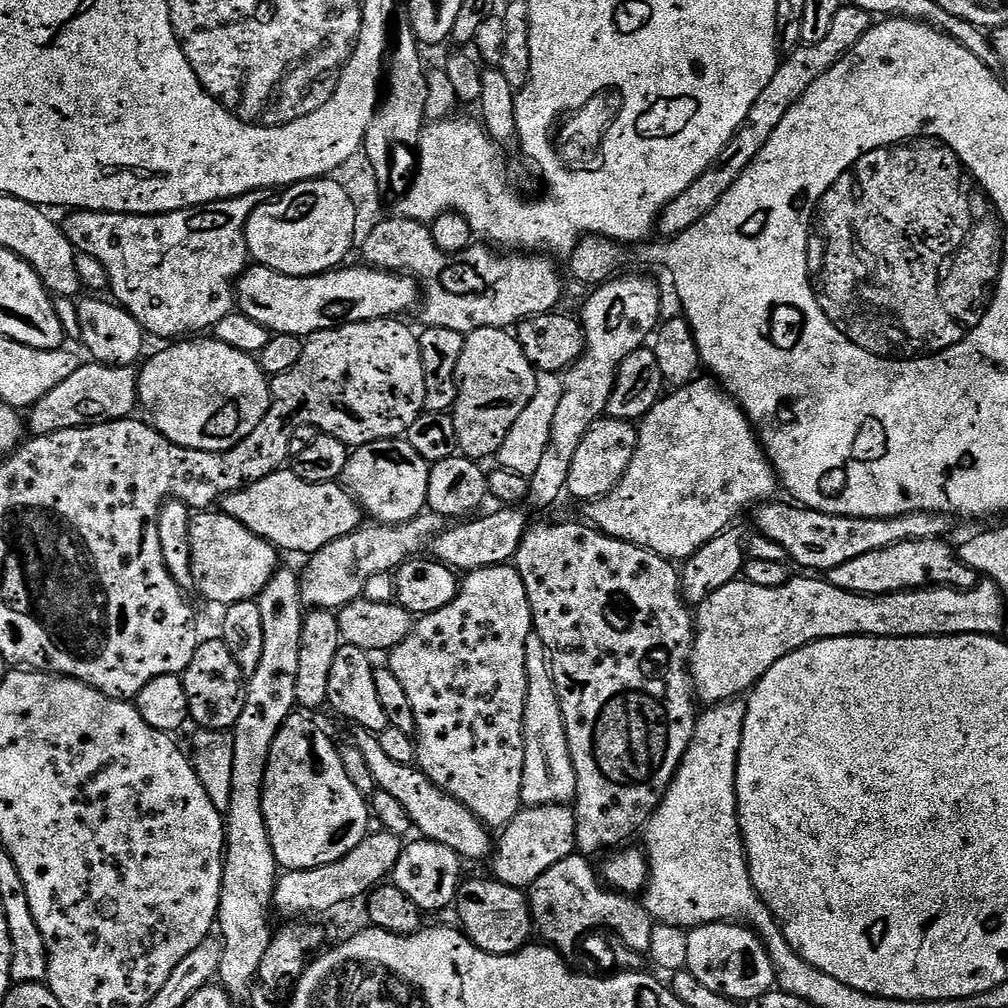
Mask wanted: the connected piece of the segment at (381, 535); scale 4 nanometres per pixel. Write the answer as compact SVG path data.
M431 510L420 512L410 522L401 524L381 524L379 522L368 522L356 529L355 532L346 534L326 546L322 550L311 553L307 557L308 565L299 573L301 602L308 610L339 610L347 606L350 602L361 599L364 594L366 582L374 578L374 574L395 573L396 570L408 560L417 559L420 552L429 547L434 538L438 538L450 527L449 517L438 514Z

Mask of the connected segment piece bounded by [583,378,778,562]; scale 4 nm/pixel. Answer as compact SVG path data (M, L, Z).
M693 378L689 384L683 384L681 388L669 391L657 404L644 415L643 420L638 424L638 439L636 441L636 449L634 450L634 458L630 462L630 466L626 470L626 474L618 482L618 486L614 486L614 490L610 490L608 496L602 497L600 500L594 500L583 505L587 523L593 528L599 528L608 536L618 538L622 542L630 542L639 548L650 550L659 556L665 556L666 559L673 562L684 562L689 556L692 556L698 549L706 546L714 537L725 530L735 521L735 516L739 512L751 509L753 506L763 504L777 495L778 477L776 471L772 468L772 463L768 461L768 455L764 452L764 447L760 445L759 439L752 427L752 423L748 420L748 415L743 412L739 404L720 387L715 379L700 380L701 378Z

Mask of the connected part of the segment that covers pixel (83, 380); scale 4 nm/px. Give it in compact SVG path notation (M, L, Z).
M95 362L83 363L74 374L59 383L29 409L26 424L35 436L45 436L62 429L102 425L127 419L139 401L139 375L135 367L110 367Z

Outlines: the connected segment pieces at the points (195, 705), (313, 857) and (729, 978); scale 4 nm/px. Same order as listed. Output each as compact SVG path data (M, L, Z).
M223 639L197 643L194 658L182 673L182 679L188 699L188 714L191 723L197 724L197 729L227 732L235 728L238 718L242 718L246 673L240 669L238 662L234 662Z
M300 715L304 716L288 716L282 730L278 730L278 738L274 738L262 794L266 830L270 834L276 863L281 869L294 872L338 862L338 858L350 854L350 850L354 850L354 846L358 846L358 842L370 832L369 801L355 788L354 782L350 782L346 770L342 770L339 747L335 743L332 745L331 738L308 717L311 715Z
M740 922L707 924L688 932L689 958L687 971L702 982L702 986L714 990L737 1002L747 1002L773 991L776 984L776 966L772 963L764 941Z

